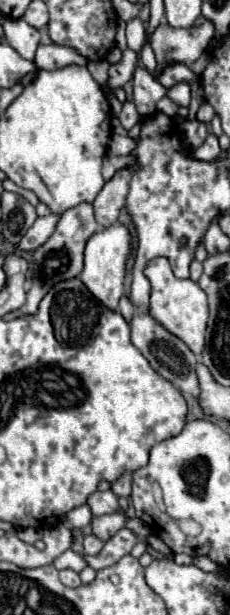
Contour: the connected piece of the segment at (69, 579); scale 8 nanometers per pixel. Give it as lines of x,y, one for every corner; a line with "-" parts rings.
70,568
60,570
60,580
62,580
62,584
66,584
66,586
70,586
70,588
80,586
80,576
78,576
78,572
74,572
74,570
70,570

